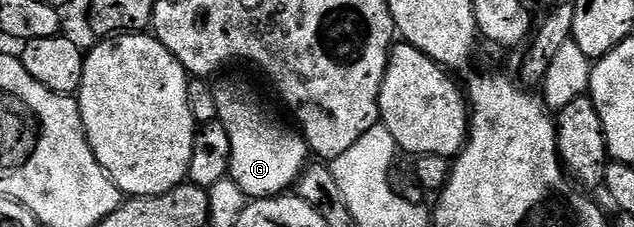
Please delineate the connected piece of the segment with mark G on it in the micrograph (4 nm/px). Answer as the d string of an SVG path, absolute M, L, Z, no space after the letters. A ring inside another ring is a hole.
M234 83L217 84L214 96L217 122L225 125L232 141L229 178L250 199L268 199L289 192L308 166L306 140L297 130L281 127L244 88Z

